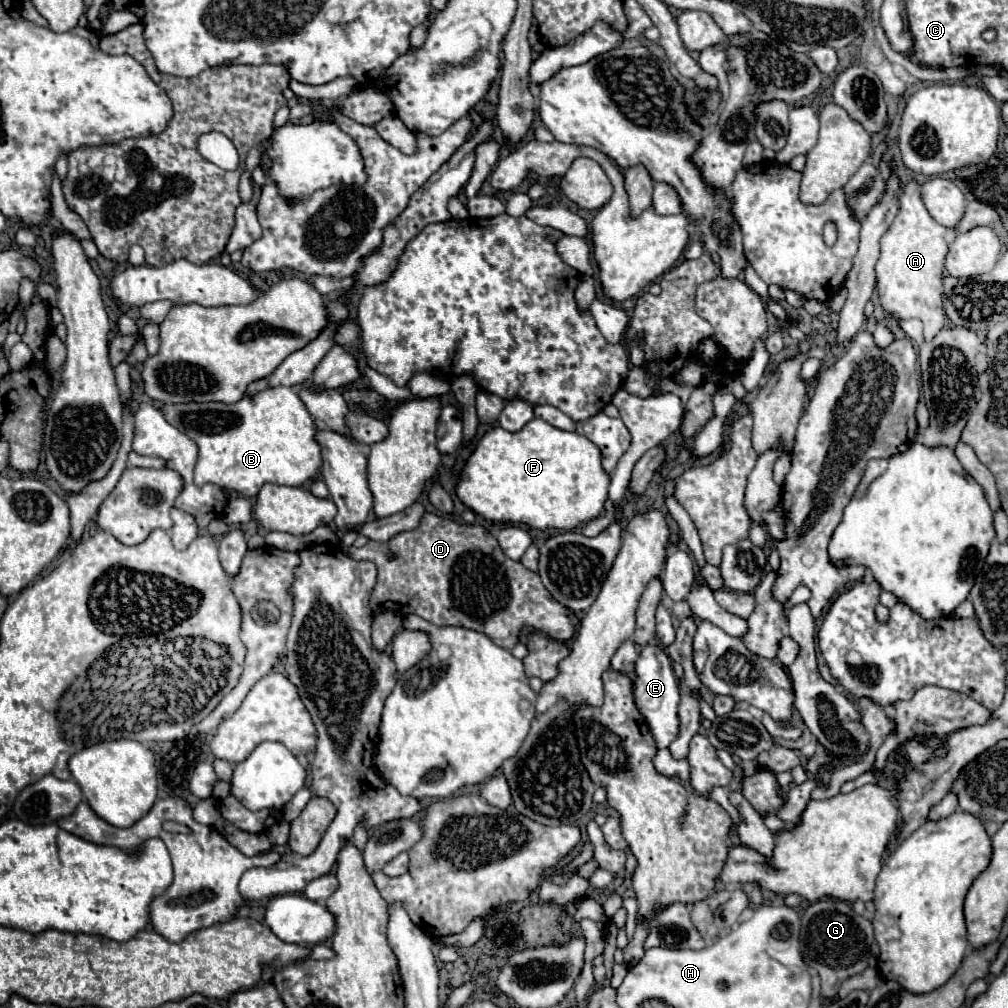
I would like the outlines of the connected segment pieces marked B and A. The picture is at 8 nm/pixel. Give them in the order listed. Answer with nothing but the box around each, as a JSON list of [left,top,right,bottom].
[[165,387,321,497],[875,181,947,341]]

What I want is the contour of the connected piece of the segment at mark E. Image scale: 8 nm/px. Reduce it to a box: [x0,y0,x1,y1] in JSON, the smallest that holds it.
[635,645,679,749]

